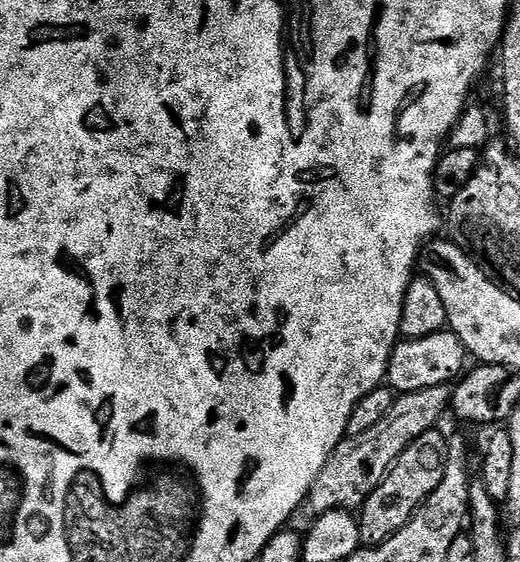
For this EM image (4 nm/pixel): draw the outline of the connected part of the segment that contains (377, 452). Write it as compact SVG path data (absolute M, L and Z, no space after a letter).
M449 384L405 392L393 400L393 404L377 425L372 425L365 433L345 436L308 491L306 503L314 511L313 514L319 515L338 509L354 511L362 507L368 495L388 475L398 456L422 433L433 430L439 424L437 422L444 411L446 413L449 410L451 398Z

